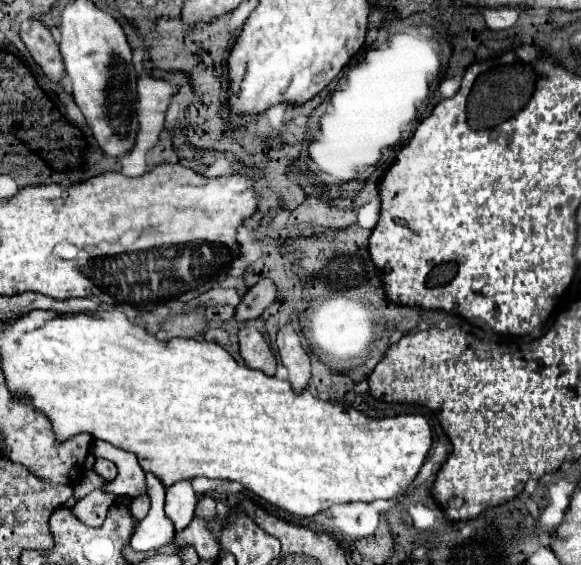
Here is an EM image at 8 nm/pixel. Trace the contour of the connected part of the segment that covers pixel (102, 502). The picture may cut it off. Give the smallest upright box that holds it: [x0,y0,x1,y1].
[72,490,114,526]

